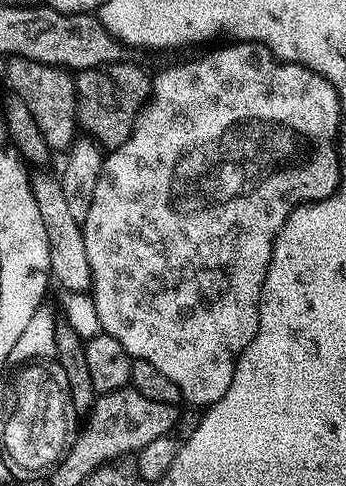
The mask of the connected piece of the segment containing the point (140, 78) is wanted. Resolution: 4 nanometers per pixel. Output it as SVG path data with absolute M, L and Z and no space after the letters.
M127 63L108 64L106 68L84 68L75 76L75 114L78 127L107 150L121 146L131 137L135 121L139 119L140 112L151 98L152 77L147 76L145 69Z

